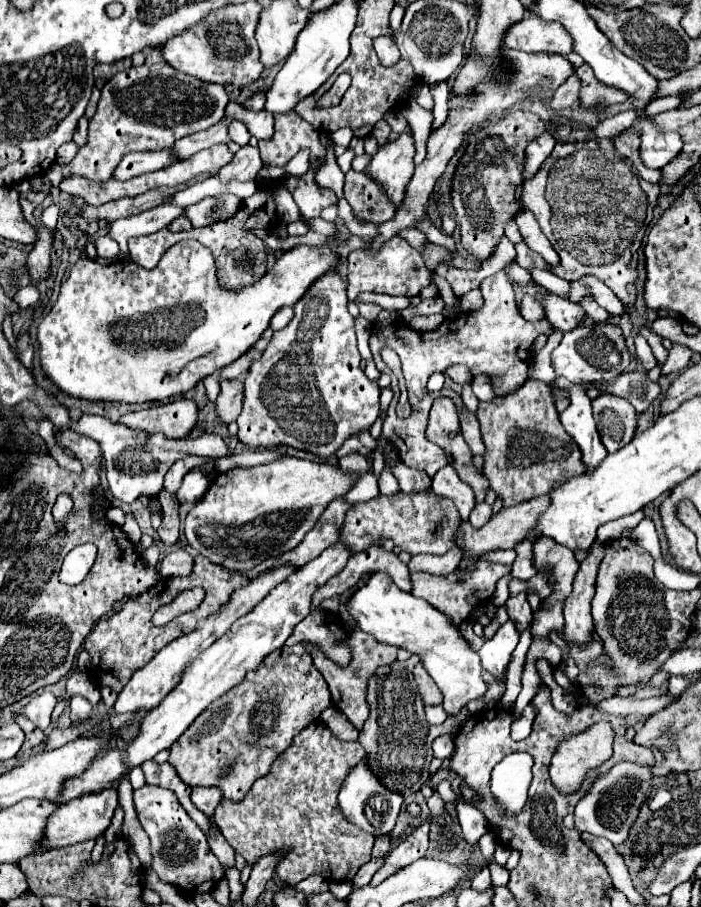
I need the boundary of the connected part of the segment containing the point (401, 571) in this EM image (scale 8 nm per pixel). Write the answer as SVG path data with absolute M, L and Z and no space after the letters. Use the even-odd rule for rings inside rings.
M370 546L364 552L350 556L346 566L342 568L342 574L336 574L334 578L330 578L330 582L326 582L326 586L318 588L312 598L312 608L318 610L318 604L322 600L346 592L368 572L388 572L400 590L412 590L408 566L398 558L398 554L394 554L392 550L384 550L382 546Z

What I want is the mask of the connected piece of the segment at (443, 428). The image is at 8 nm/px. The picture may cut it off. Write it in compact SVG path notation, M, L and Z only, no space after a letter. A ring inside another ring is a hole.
M448 397L436 398L429 412L426 438L446 452L448 462L454 466L458 476L468 486L472 486L476 502L482 502L488 490L488 482L484 474L474 470L470 448L466 446L458 428L460 421L455 404Z

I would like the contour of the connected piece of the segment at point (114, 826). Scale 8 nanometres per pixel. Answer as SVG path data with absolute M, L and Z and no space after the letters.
M118 804L115 814L111 821L111 825L104 833L106 842L112 842L116 838L118 838L118 836L122 836L123 819L124 819L124 812L121 806Z

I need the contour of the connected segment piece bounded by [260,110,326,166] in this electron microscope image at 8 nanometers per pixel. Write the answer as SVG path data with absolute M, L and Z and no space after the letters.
M290 110L290 114L278 114L274 118L274 138L260 142L260 154L268 166L286 166L288 160L302 148L310 148L312 160L326 160L326 148L320 144L318 132L294 110Z

